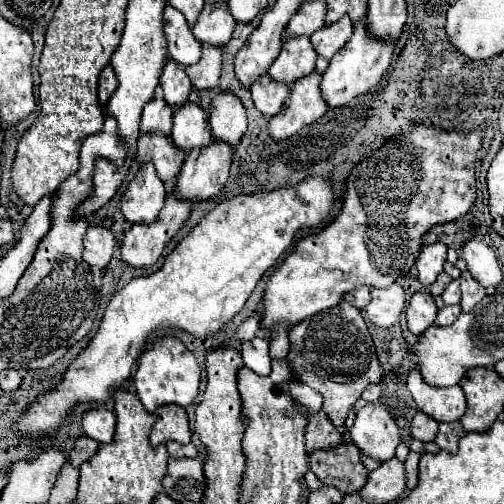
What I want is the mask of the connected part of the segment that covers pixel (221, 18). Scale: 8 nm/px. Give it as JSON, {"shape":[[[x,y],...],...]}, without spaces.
{"shape":[[[205,4],[203,16],[199,16],[193,34],[201,44],[227,46],[235,28],[233,16],[227,12],[227,4]]]}

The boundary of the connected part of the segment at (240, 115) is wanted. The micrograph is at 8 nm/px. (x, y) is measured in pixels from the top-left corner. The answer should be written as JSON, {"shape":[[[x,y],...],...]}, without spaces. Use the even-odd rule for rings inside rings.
{"shape":[[[231,92],[213,98],[209,126],[217,142],[225,142],[231,148],[237,148],[247,130],[247,116],[239,98]]]}

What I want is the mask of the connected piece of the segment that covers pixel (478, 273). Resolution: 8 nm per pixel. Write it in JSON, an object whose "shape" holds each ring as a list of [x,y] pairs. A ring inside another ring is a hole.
{"shape":[[[467,240],[459,252],[461,252],[461,258],[467,262],[469,274],[481,286],[485,286],[485,288],[497,286],[503,280],[503,272],[499,268],[497,256],[487,244],[483,244],[479,240]]]}

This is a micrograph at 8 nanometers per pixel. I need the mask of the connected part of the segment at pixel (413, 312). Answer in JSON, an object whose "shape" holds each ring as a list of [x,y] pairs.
{"shape":[[[415,292],[411,296],[411,302],[407,306],[407,324],[409,330],[415,336],[421,336],[433,322],[437,316],[437,306],[433,296],[423,294],[423,292]]]}

